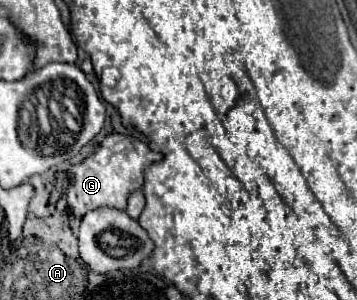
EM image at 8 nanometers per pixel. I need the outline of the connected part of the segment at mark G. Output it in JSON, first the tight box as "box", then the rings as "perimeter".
{"box":[65,132,163,218],"perimeter":[[[111,132],[103,138],[103,142],[99,144],[95,156],[85,158],[79,164],[73,164],[67,174],[69,174],[69,188],[67,188],[67,208],[65,214],[73,216],[73,218],[83,218],[89,210],[95,208],[117,208],[117,210],[125,210],[129,194],[137,192],[143,188],[143,170],[155,162],[159,162],[163,156],[155,154],[149,150],[149,146],[141,140],[133,140],[133,148],[121,148],[121,142],[125,140],[123,134],[119,132]]]}

